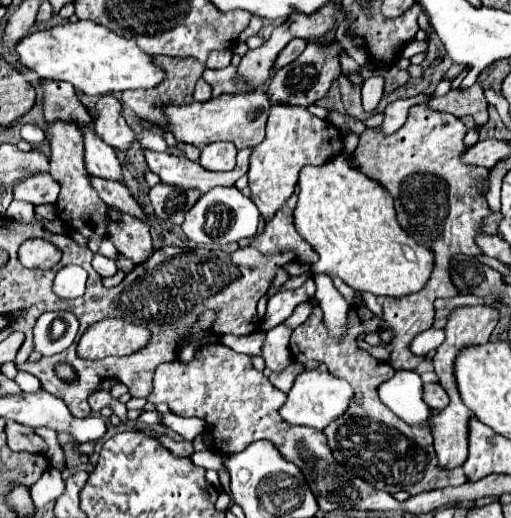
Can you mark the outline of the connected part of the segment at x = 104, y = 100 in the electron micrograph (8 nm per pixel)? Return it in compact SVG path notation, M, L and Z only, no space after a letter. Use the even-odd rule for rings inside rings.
M102 95L96 101L98 117L94 119L96 133L112 147L126 151L130 143L136 139L132 129L122 117L122 103L114 95Z

